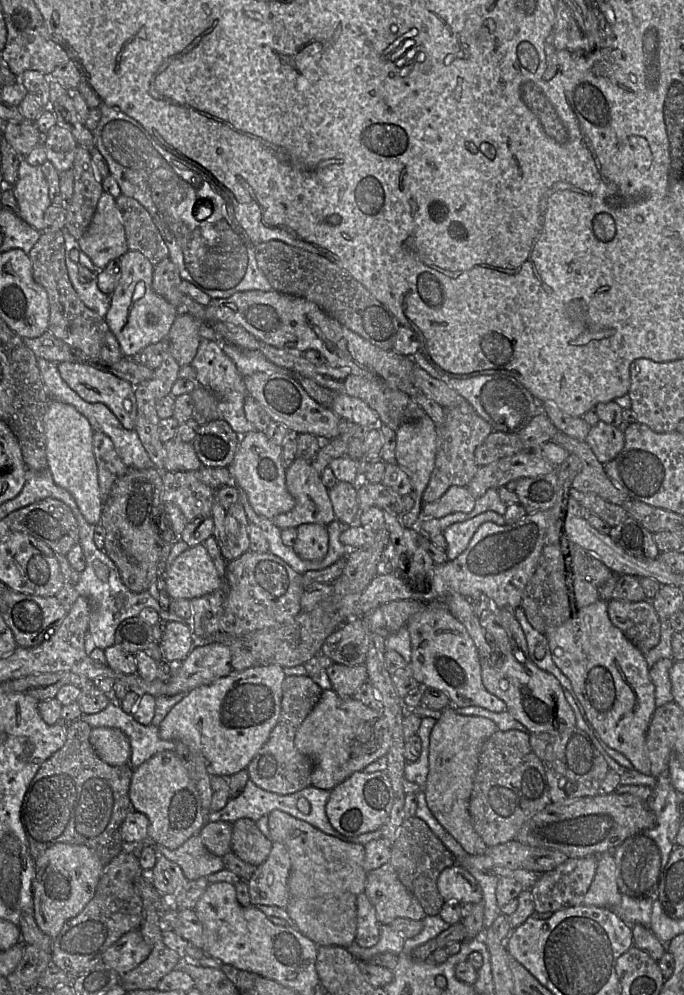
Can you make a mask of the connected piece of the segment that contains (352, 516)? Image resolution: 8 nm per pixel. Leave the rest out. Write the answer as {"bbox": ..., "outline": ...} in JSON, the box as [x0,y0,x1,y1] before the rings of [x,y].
{"bbox":[329,481,361,525],"outline":[[[338,481],[329,489],[335,517],[343,525],[356,524],[361,511],[358,502],[358,484]]]}

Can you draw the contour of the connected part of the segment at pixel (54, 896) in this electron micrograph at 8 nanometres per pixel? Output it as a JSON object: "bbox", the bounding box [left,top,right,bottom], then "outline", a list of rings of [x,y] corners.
{"bbox":[33,843,105,938],"outline":[[[57,843],[35,860],[33,917],[39,929],[55,938],[63,925],[77,916],[93,898],[105,864],[87,846]]]}

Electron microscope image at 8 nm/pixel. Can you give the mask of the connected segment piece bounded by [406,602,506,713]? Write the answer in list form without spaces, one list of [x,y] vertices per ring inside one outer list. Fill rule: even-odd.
[[[427,602],[426,607],[415,613],[406,626],[412,649],[410,669],[422,687],[444,691],[453,707],[476,706],[497,713],[506,710],[506,704],[484,687],[479,652],[464,625],[445,605]]]

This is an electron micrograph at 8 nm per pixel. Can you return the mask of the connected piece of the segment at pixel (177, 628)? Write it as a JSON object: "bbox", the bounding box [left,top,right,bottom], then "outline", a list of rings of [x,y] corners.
{"bbox":[158,620,194,666],"outline":[[[170,620],[166,622],[158,644],[167,662],[176,666],[184,661],[194,647],[194,636],[190,621]]]}

